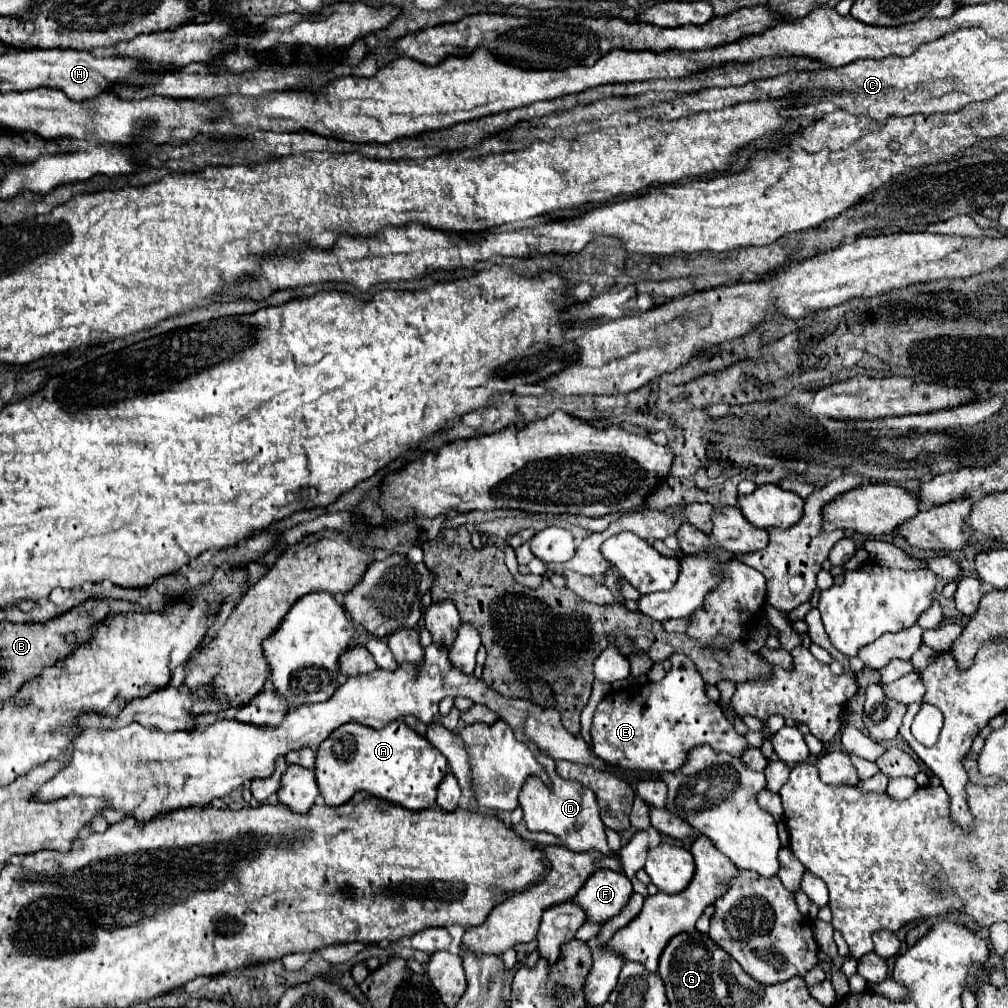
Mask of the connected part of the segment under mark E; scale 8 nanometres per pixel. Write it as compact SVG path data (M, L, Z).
M680 652L672 654L668 660L672 668L660 682L632 684L622 690L614 690L602 698L602 702L596 706L592 728L590 728L596 756L620 768L654 770L654 772L674 772L676 768L682 768L682 764L688 758L688 752L694 746L704 746L704 744L714 748L714 752L726 752L730 756L740 758L742 752L746 752L748 742L744 736L740 736L734 730L732 722L724 716L720 704L712 704L712 700L706 696L706 684L698 668L694 666L694 662Z

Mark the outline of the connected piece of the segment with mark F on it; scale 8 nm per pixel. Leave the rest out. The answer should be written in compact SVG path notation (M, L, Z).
M598 870L586 880L572 900L586 912L588 922L602 924L626 906L630 894L632 884L624 874L614 870Z

